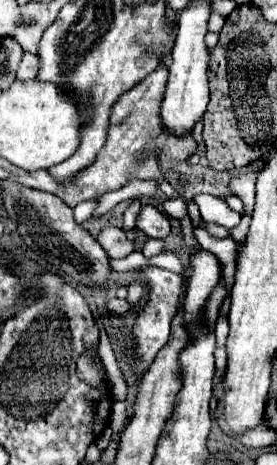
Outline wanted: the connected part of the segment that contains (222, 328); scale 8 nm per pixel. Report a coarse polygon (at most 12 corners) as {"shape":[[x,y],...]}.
{"shape":[[219,315],[215,325],[217,347],[225,346],[228,318]]}

